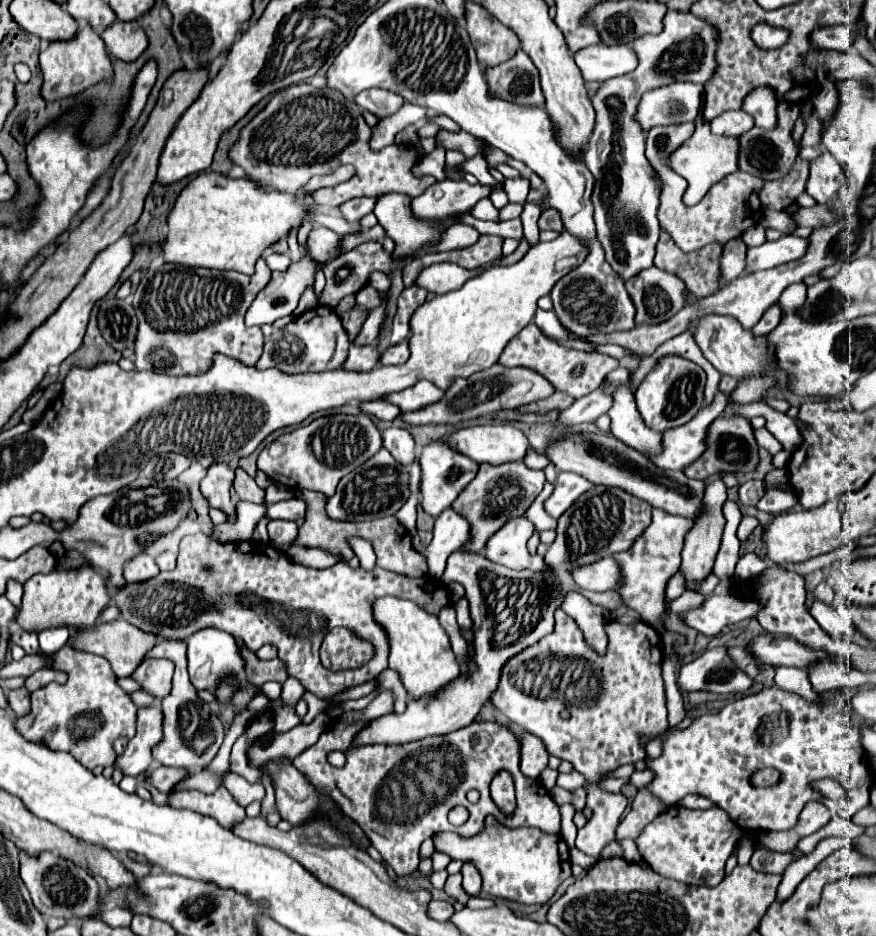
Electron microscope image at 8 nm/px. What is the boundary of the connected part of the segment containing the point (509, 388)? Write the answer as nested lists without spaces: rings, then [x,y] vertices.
[[[500,364],[476,372],[468,378],[456,378],[448,390],[444,390],[442,400],[428,404],[414,412],[400,414],[400,420],[410,426],[424,426],[424,424],[458,424],[458,422],[470,422],[476,418],[492,416],[500,410],[514,410],[518,406],[550,398],[556,392],[556,388],[538,372],[528,368],[504,368]]]

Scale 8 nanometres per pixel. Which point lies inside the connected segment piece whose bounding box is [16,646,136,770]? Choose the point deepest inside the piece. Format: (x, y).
(84, 716)

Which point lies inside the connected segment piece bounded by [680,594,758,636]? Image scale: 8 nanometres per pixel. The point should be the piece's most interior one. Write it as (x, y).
(717, 612)

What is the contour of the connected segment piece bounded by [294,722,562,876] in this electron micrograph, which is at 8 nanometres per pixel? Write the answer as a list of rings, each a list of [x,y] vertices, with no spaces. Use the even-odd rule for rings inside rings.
[[[474,722],[446,736],[432,736],[400,746],[376,744],[364,748],[346,748],[362,726],[366,724],[340,724],[334,730],[322,732],[320,740],[296,756],[294,764],[320,794],[330,796],[348,818],[360,824],[372,846],[398,876],[412,874],[418,868],[418,850],[426,838],[440,830],[450,830],[464,838],[472,838],[484,830],[484,818],[488,814],[504,824],[504,828],[538,828],[544,834],[562,832],[558,804],[538,780],[532,780],[520,772],[520,744],[516,736],[500,724]],[[330,750],[340,750],[346,754],[344,768],[334,768],[326,762],[326,752]],[[502,770],[512,774],[516,786],[518,806],[512,818],[504,816],[496,808],[488,790],[492,778]],[[472,788],[480,790],[482,794],[476,804],[466,800],[466,792]],[[458,804],[468,808],[470,818],[462,826],[452,826],[448,822],[448,812]]]

